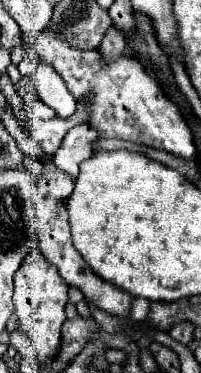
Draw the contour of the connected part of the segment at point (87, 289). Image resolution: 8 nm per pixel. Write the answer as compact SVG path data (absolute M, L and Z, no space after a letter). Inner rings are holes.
M42 155L34 157L34 161L38 161L42 165L42 173L38 177L38 191L36 191L36 223L38 223L38 239L40 239L40 249L44 253L44 257L54 263L60 271L60 275L64 277L64 281L72 287L78 287L86 301L112 313L118 315L120 319L124 319L128 325L128 311L130 311L130 303L132 297L126 291L118 291L118 287L112 287L110 283L104 283L102 279L98 279L98 275L92 273L92 269L84 263L84 259L78 255L78 251L72 245L72 235L70 235L70 223L68 223L68 213L66 213L66 199L72 195L74 191L74 179L70 175L64 175L64 171L60 171L52 159L46 159Z

